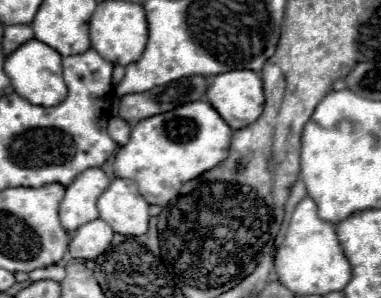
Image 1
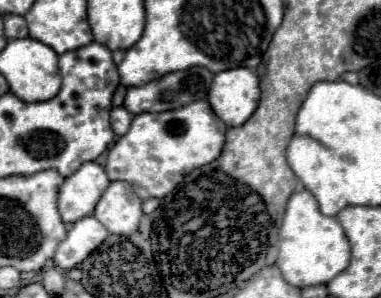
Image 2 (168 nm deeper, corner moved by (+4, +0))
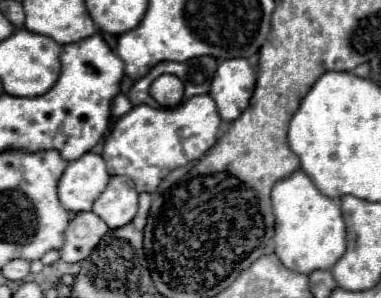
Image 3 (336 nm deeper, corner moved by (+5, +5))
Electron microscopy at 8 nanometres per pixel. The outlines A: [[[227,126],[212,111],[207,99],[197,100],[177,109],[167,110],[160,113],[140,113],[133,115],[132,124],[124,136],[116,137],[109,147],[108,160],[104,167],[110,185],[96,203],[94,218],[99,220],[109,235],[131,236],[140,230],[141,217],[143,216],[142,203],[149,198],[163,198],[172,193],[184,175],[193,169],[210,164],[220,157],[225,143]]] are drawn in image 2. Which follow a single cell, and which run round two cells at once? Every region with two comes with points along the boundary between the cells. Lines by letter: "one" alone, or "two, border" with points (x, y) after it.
A: two, border (111, 181), (125, 181), (142, 201)

